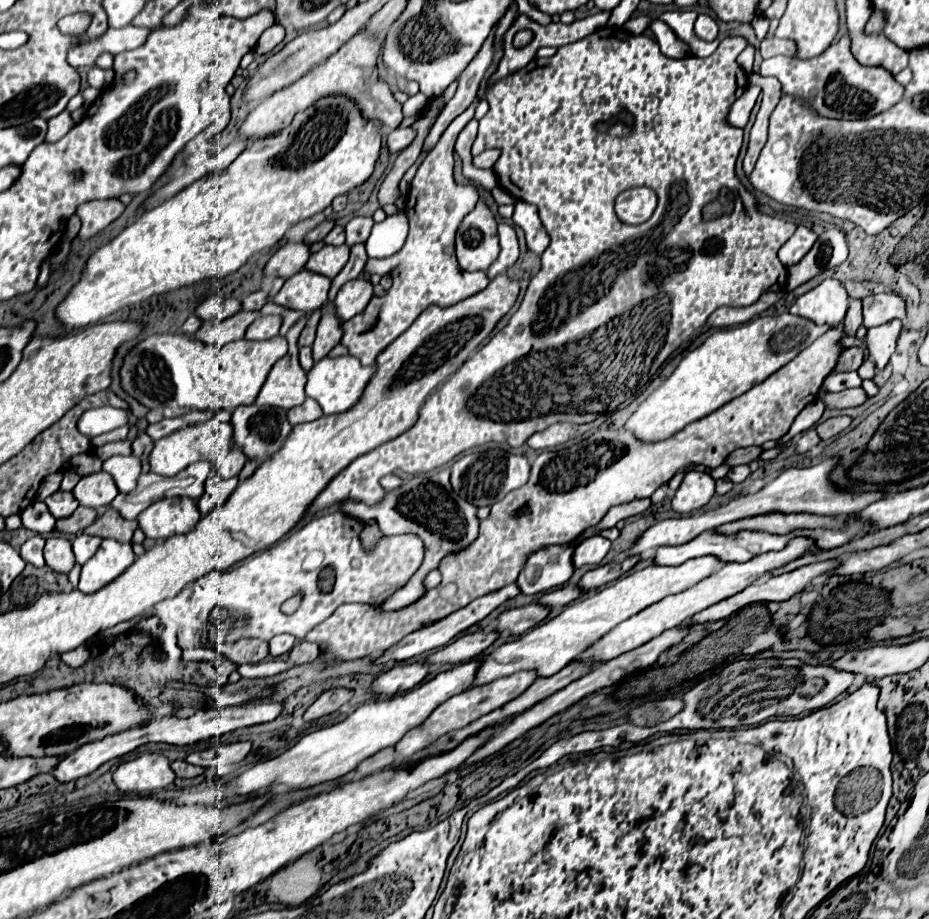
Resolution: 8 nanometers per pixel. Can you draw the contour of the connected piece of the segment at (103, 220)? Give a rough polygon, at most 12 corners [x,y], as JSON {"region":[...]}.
{"region":[[94,199],[76,207],[80,237],[90,239],[124,205],[118,199]]}

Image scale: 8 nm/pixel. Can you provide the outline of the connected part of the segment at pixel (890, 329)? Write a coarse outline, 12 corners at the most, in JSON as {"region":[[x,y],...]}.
{"region":[[902,323],[868,329],[868,357],[878,371],[894,353]]}

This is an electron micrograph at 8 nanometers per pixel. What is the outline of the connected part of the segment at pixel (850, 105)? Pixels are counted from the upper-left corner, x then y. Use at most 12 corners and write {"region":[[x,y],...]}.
{"region":[[850,33],[812,59],[770,57],[784,95],[822,117],[876,115],[904,97],[858,63]]}

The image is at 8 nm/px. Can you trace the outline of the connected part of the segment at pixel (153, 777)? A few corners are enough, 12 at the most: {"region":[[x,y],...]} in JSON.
{"region":[[144,753],[114,771],[124,793],[150,793],[174,779],[162,753]]}

